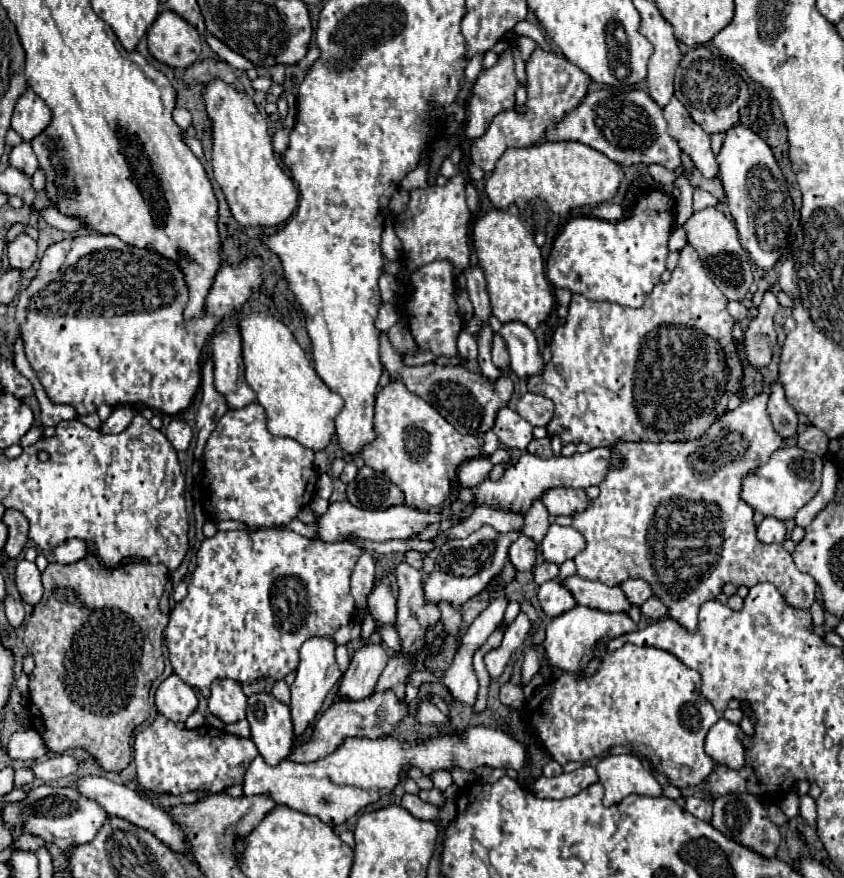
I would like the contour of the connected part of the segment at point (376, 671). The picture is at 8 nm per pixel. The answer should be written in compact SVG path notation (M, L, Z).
M366 644L358 650L340 680L336 698L364 700L374 692L380 672L386 668L388 656L380 644Z

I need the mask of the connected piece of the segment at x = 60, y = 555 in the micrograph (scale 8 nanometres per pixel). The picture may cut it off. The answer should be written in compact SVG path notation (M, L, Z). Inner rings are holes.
M70 538L64 544L60 544L52 554L54 554L56 562L60 562L60 564L70 564L70 562L82 560L86 556L86 542L80 538Z

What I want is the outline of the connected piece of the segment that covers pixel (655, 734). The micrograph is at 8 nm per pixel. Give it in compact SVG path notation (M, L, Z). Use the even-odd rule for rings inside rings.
M624 644L624 648L602 656L602 666L594 676L576 682L570 674L560 674L556 680L542 686L534 700L540 714L536 716L536 734L558 764L570 760L586 762L604 754L610 746L629 746L631 751L643 754L652 767L666 774L680 790L704 782L704 778L714 770L714 760L704 752L704 738L720 716L700 694L700 674L684 666L666 650Z

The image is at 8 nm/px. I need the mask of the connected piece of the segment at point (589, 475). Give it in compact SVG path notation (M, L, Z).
M592 448L586 454L574 454L570 458L548 458L542 460L530 452L524 452L516 464L512 464L498 482L484 480L480 484L480 492L476 492L476 502L486 506L496 506L508 512L526 512L534 498L540 498L544 490L554 486L570 486L570 488L588 488L600 484L610 468L610 448Z

